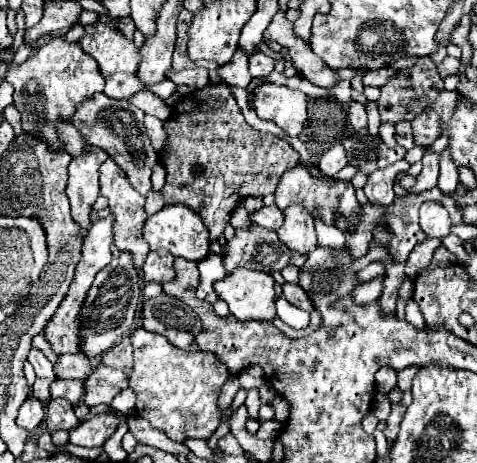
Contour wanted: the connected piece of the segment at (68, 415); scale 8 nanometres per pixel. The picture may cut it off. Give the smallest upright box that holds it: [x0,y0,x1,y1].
[46,399,78,433]

